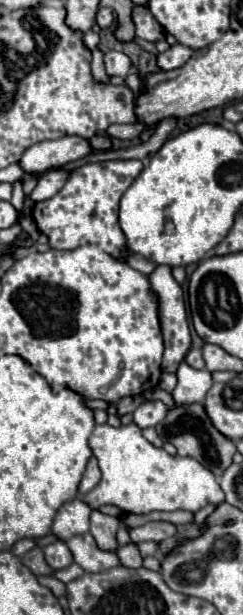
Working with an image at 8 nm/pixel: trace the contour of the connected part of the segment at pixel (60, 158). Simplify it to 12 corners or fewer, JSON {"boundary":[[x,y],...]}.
{"boundary":[[65,136],[33,144],[19,158],[27,172],[47,172],[91,152],[89,140]]}

